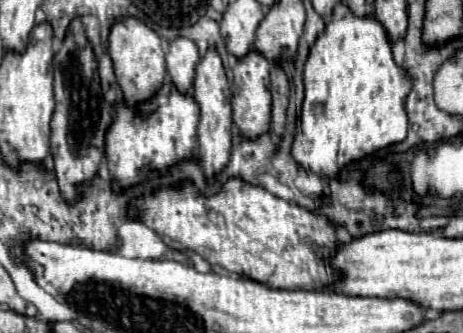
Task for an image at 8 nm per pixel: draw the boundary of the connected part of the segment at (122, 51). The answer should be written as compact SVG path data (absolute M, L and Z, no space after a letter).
M135 16L119 18L111 24L109 32L109 54L115 66L117 84L123 90L125 102L143 102L143 98L151 98L155 90L165 82L165 52L163 42L153 28L141 22Z

